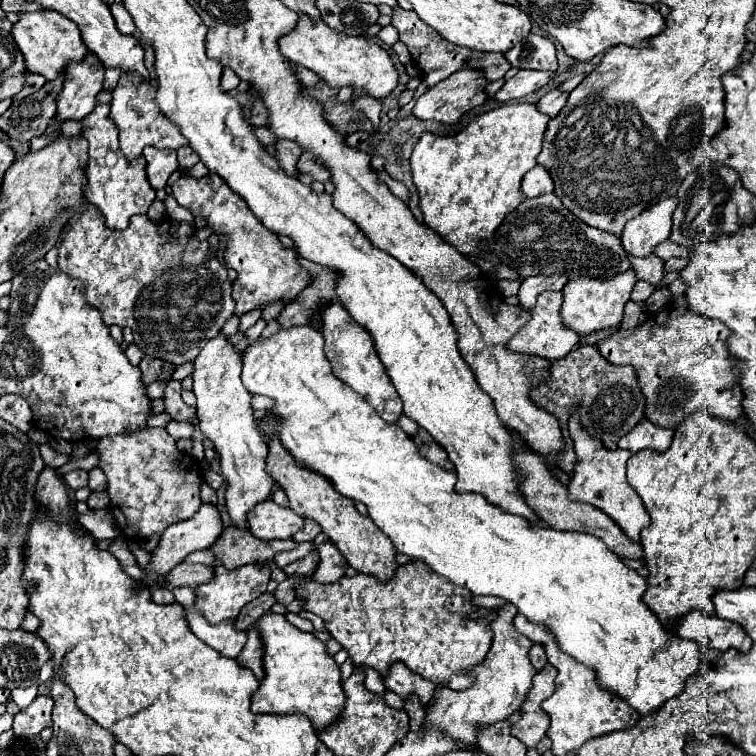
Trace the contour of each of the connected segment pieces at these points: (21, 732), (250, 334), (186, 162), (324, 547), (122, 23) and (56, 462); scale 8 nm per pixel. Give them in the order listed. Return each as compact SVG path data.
M37 696L29 708L21 710L15 716L13 730L19 738L29 738L33 734L39 734L43 728L51 726L51 710L53 710L53 698L51 696Z
M259 319L255 325L245 331L245 338L235 345L237 353L241 353L253 340L259 338L266 325L267 323L263 319Z
M181 146L181 148L177 150L177 154L179 154L179 168L181 168L181 170L183 170L183 168L189 168L189 166L193 166L193 164L199 162L199 156L193 156L193 150L191 150L189 146Z
M323 542L317 546L317 552L319 552L319 566L313 574L313 580L317 582L323 582L323 584L331 584L335 580L339 580L345 570L347 570L347 562L345 562L345 568L343 568L343 556L341 552L333 546L333 542Z
M113 2L113 4L111 4L111 12L113 12L113 18L115 18L117 28L119 28L123 34L135 34L133 18L129 16L129 12L125 12L125 6L123 6L123 4Z
M49 444L40 445L39 449L44 463L52 468L59 468L70 461L70 455L55 451Z

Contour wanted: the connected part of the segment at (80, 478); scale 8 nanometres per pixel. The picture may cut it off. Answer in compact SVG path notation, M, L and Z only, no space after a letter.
M73 470L73 472L67 472L67 474L65 474L65 482L67 482L67 486L73 488L73 490L85 488L87 482L89 482L89 472L87 472L87 470Z

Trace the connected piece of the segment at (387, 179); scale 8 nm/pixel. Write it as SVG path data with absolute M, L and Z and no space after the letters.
M378 171L377 173L379 178L389 186L389 189L397 196L397 198L401 198L405 204L409 204L409 190L407 190L407 186L405 186L403 182L393 180L391 176L383 171Z

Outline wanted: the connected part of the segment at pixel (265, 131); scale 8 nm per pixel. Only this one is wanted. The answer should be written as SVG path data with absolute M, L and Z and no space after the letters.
M253 127L252 131L265 146L273 145L275 140L278 140L278 138L274 136L267 127Z

